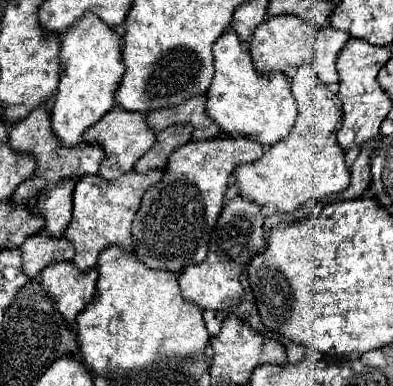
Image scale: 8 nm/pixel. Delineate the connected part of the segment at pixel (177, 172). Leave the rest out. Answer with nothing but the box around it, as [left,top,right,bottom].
[135,135,263,271]

